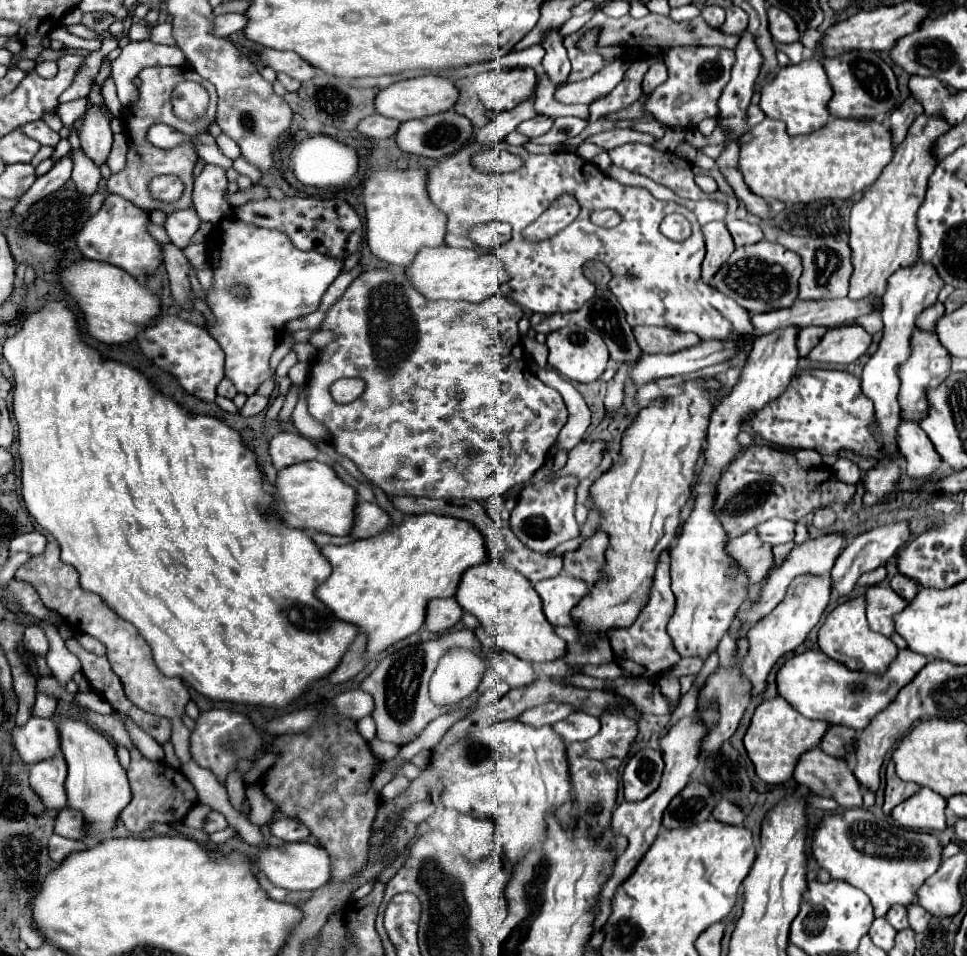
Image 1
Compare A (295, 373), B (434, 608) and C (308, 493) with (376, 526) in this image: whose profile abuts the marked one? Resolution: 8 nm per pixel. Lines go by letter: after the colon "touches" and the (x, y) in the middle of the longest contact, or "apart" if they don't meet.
A: apart
B: apart
C: touches (354, 516)

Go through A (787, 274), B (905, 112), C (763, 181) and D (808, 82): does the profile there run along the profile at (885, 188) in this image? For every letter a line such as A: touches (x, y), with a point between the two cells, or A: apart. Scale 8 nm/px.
A: apart
B: touches (908, 130)
C: touches (880, 173)
D: apart

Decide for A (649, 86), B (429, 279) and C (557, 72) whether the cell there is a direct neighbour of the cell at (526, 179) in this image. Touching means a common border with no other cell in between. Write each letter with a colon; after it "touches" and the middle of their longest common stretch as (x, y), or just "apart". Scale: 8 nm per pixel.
A: apart
B: touches (487, 253)
C: apart

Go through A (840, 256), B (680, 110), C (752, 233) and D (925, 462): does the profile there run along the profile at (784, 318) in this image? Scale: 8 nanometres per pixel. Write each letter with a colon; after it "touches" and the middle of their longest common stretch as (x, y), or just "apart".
A: touches (820, 300)
B: apart
C: apart
D: apart

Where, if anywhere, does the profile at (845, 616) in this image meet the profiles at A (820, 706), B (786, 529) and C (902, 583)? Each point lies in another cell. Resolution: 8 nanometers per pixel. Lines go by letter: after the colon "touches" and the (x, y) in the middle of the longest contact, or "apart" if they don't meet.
A: touches (854, 669)
B: apart
C: apart

